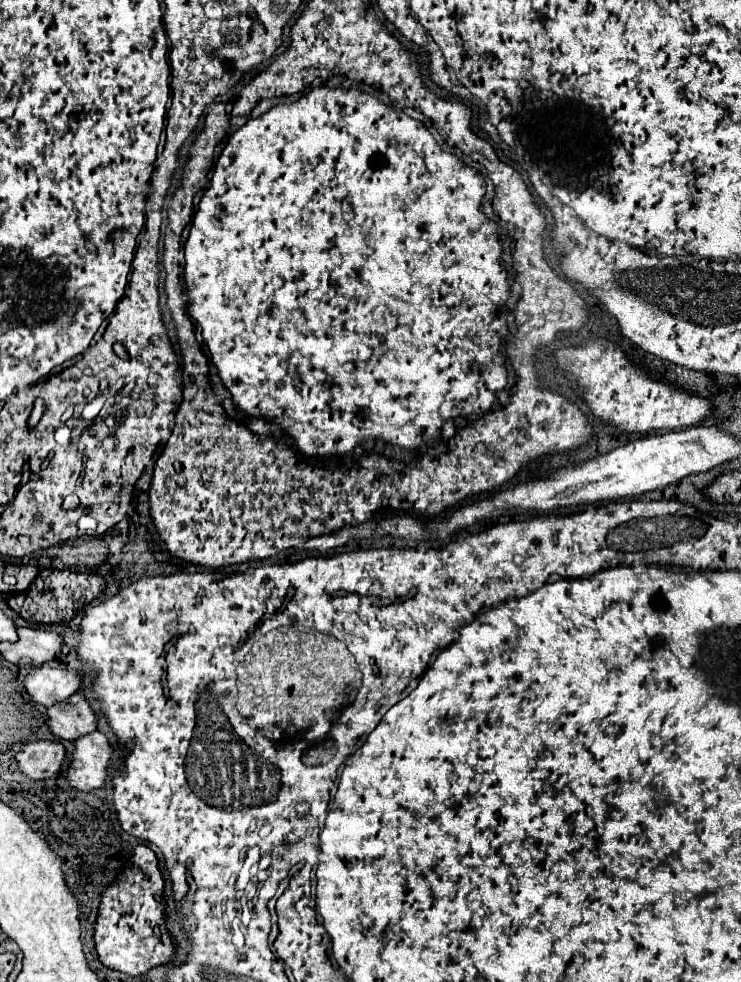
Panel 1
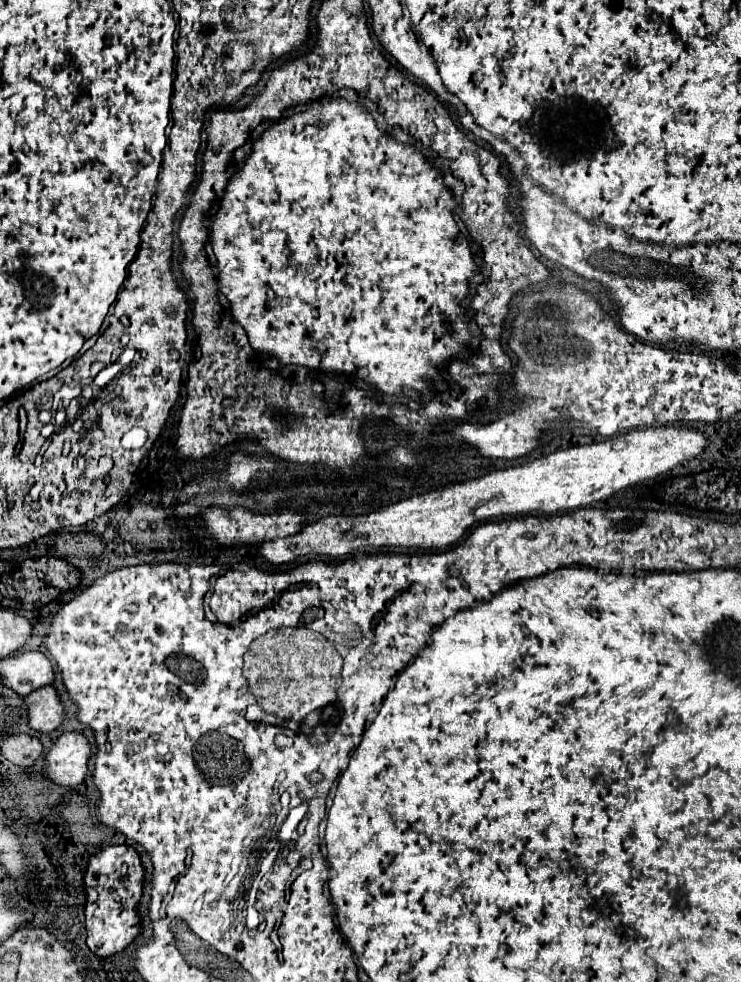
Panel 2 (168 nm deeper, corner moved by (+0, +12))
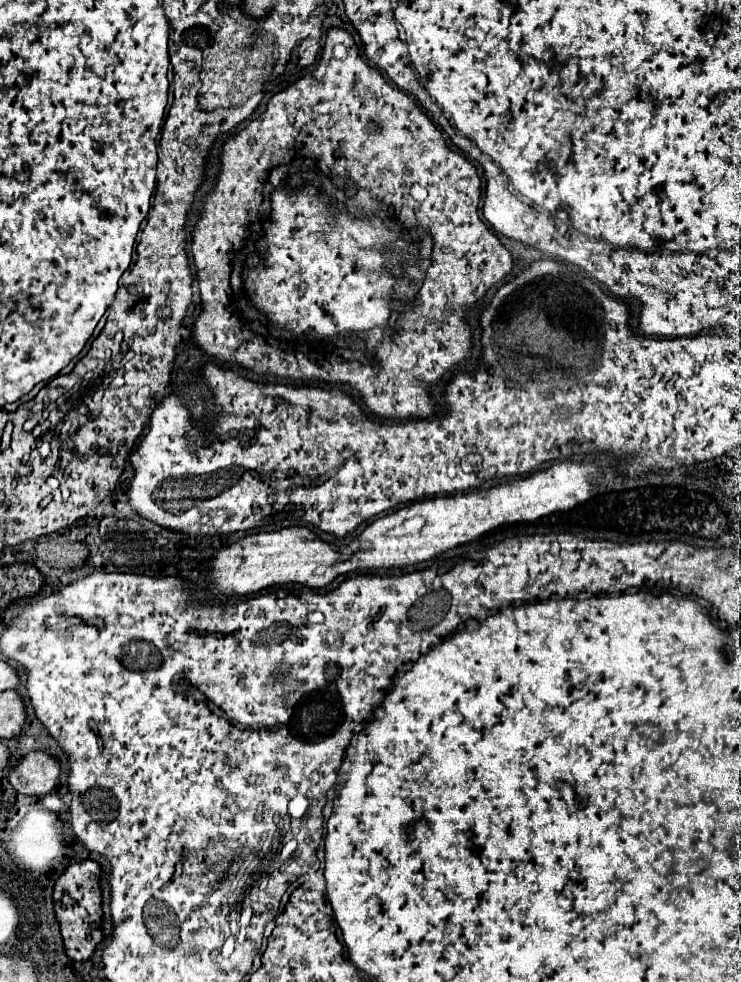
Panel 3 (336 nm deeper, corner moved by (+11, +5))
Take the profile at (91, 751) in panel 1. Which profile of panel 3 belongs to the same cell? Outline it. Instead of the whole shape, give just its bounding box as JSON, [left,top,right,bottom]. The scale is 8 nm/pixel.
[7,752,59,796]

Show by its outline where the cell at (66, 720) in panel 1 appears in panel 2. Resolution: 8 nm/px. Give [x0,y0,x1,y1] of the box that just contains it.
[24,685,66,733]

